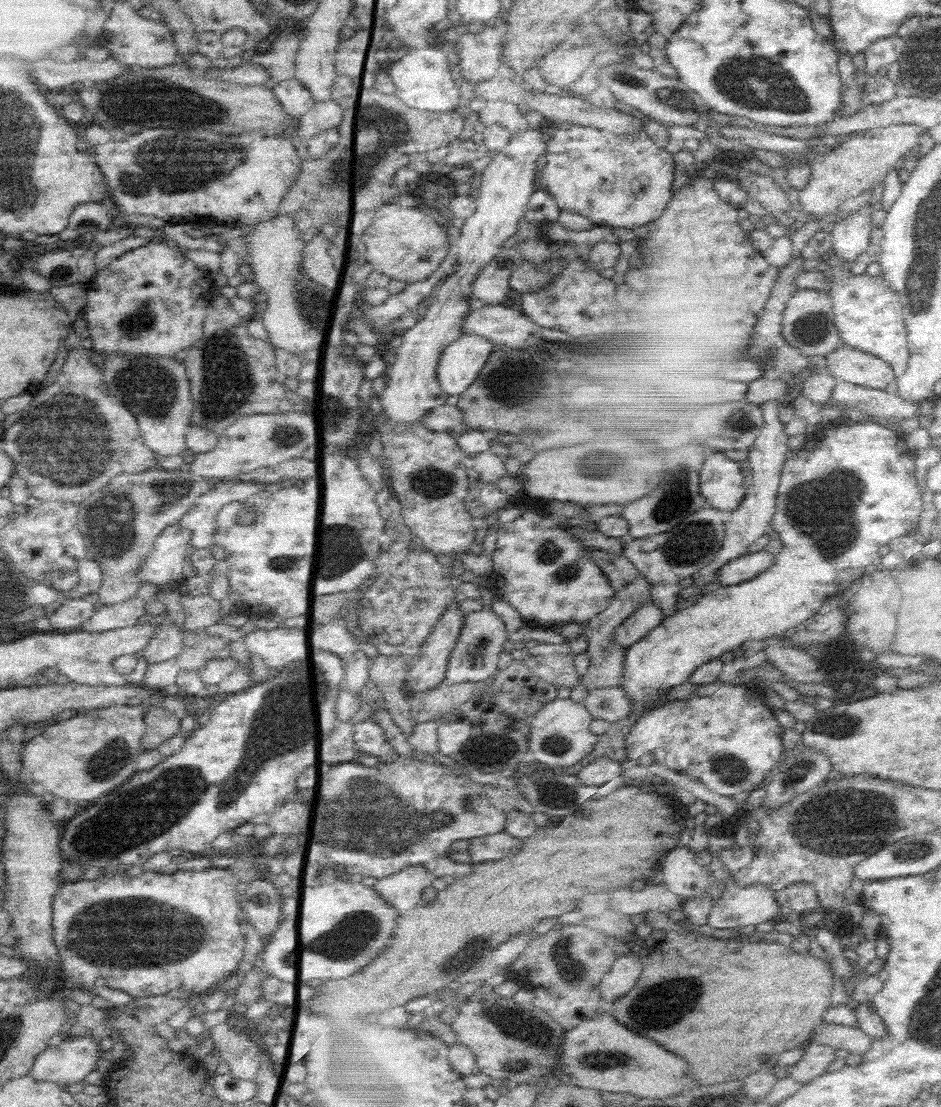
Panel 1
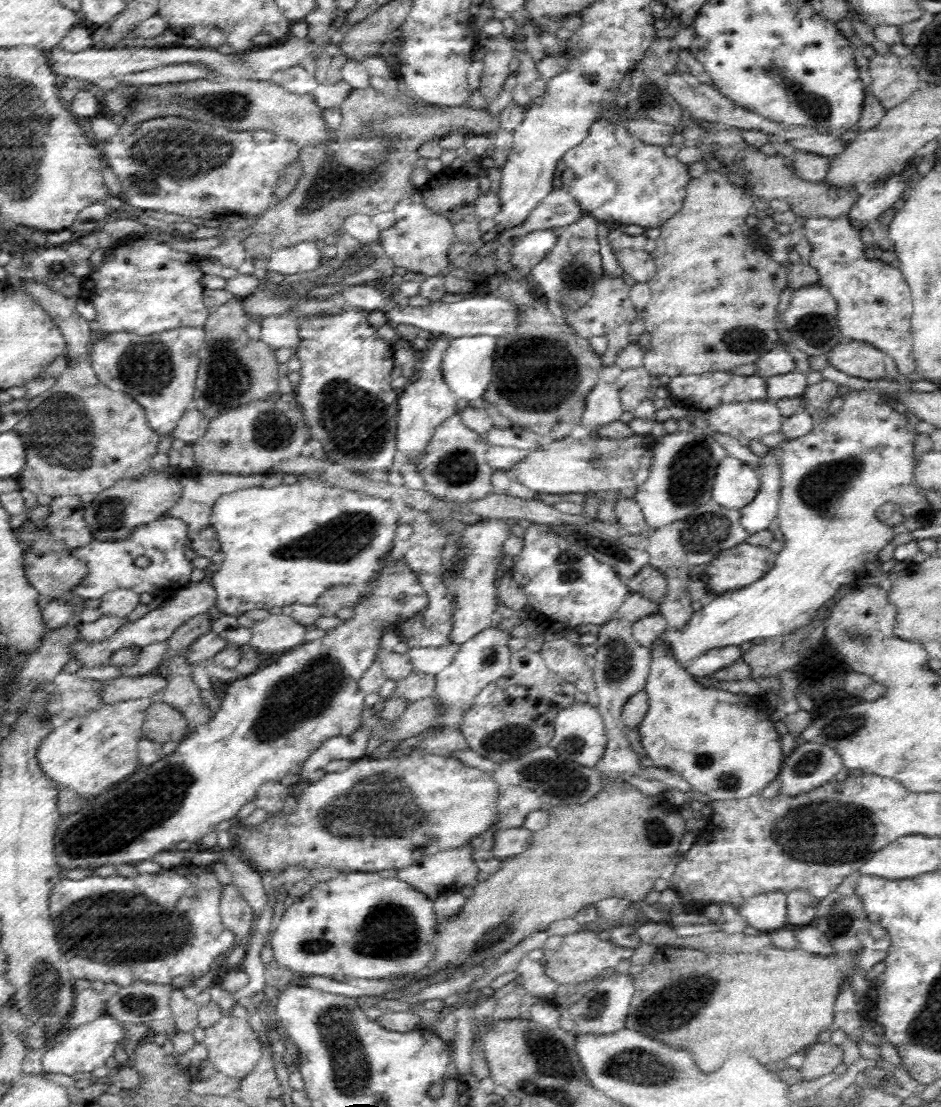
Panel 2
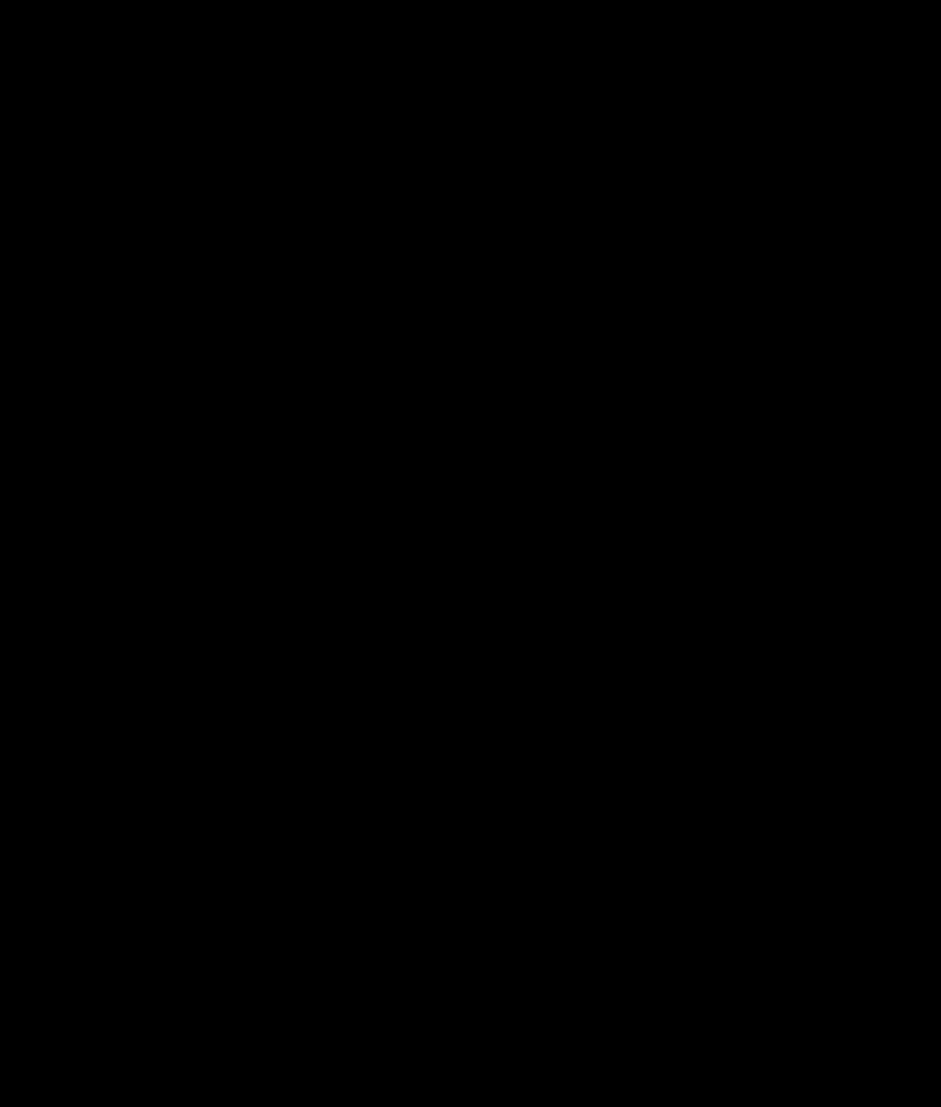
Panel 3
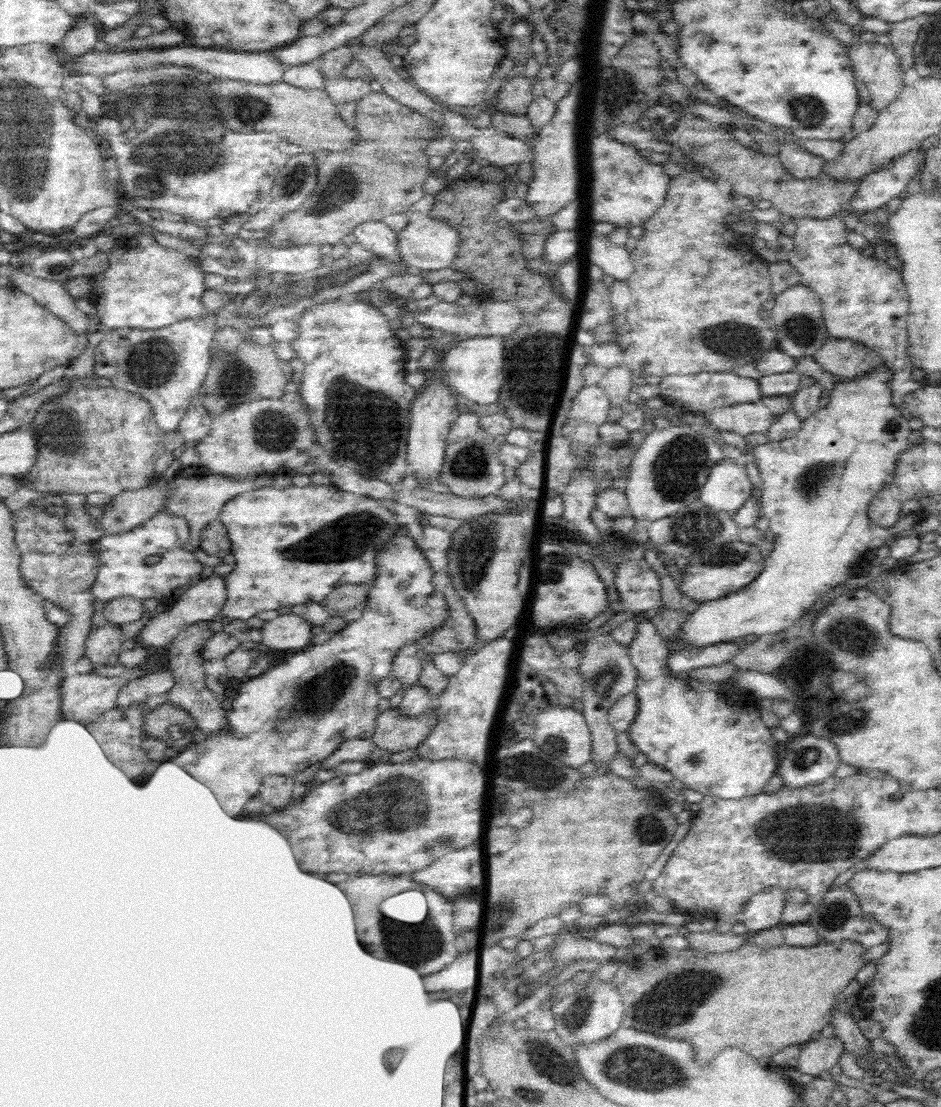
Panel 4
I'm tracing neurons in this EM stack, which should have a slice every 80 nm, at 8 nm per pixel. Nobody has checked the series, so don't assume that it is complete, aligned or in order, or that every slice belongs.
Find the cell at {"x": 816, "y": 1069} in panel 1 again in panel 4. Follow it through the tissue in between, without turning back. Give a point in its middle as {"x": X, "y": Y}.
{"x": 819, "y": 1056}

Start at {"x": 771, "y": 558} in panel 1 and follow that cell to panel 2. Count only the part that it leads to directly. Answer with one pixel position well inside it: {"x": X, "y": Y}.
{"x": 738, "y": 567}

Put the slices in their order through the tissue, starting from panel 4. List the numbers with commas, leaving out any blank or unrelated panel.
4, 2, 1

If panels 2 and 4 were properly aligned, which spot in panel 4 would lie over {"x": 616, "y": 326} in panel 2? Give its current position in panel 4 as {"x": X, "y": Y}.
{"x": 598, "y": 324}

